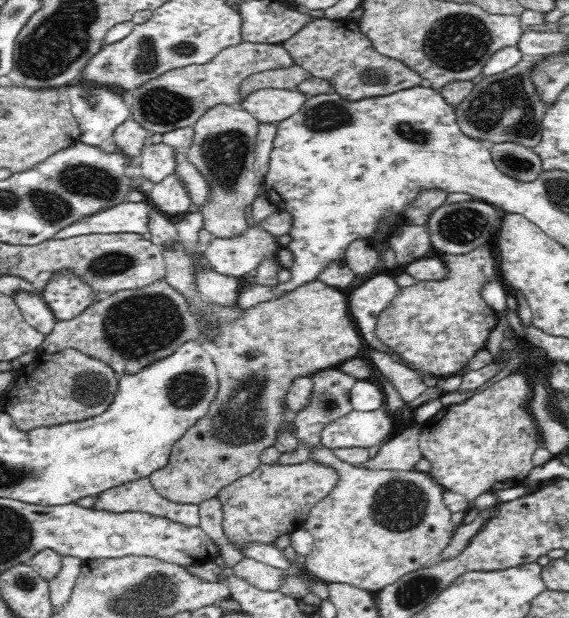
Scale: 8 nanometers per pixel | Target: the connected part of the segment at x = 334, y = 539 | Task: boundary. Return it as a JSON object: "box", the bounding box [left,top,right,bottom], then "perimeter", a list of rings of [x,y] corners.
{"box":[303,445,456,593],"perimeter":[[[323,445],[311,447],[309,460],[337,472],[335,487],[309,509],[303,522],[303,527],[314,537],[313,549],[306,554],[304,567],[323,582],[347,583],[375,593],[396,583],[406,573],[435,561],[449,545],[456,526],[451,522],[451,511],[443,502],[444,489],[430,474],[419,470],[374,470],[352,466],[335,457],[333,450]]]}

